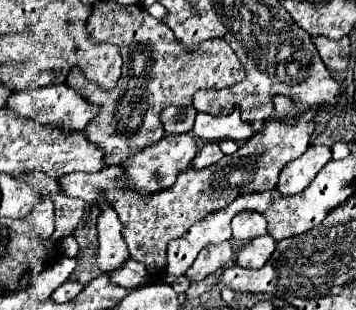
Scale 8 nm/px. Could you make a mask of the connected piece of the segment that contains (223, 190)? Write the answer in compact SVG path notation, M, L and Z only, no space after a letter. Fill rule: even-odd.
M276 96L274 116L266 120L264 128L254 138L246 140L246 144L240 146L238 152L234 152L232 156L224 156L220 162L202 170L188 168L178 176L172 188L152 194L150 198L138 198L136 192L128 188L120 188L118 176L122 176L122 170L118 166L106 166L104 170L96 173L66 174L64 178L60 178L60 186L67 196L82 198L87 206L93 205L94 200L98 198L98 192L102 192L106 202L116 210L124 226L122 236L130 256L146 264L152 276L158 276L166 268L166 248L170 240L180 238L186 230L190 230L190 226L196 220L208 216L214 210L220 210L240 194L264 192L276 188L278 174L282 172L282 168L290 160L302 156L308 150L308 140L316 124L316 112L308 110L296 120L296 124L284 124L280 118L286 116L292 110L292 106L294 102L290 98Z

